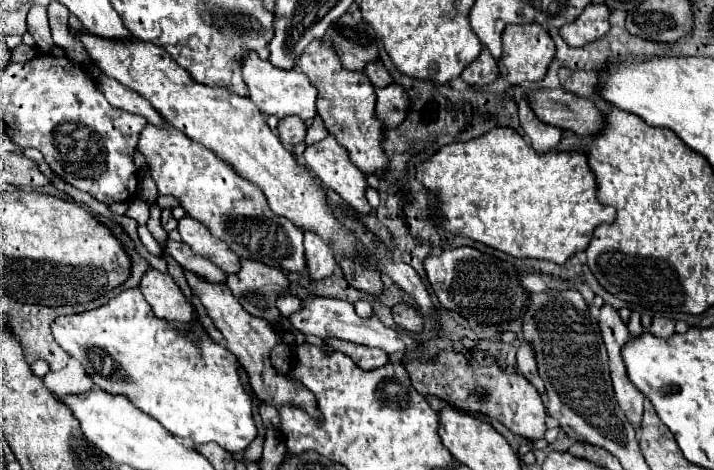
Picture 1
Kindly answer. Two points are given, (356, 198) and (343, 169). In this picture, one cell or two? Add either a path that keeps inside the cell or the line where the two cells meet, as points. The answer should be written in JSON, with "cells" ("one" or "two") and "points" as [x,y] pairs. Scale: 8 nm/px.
{"cells":"one","points":[[354,188]]}

